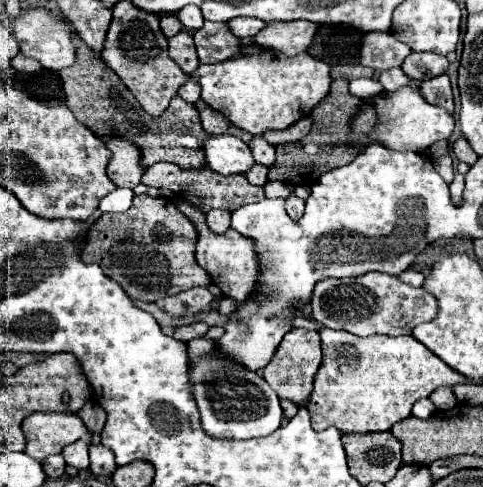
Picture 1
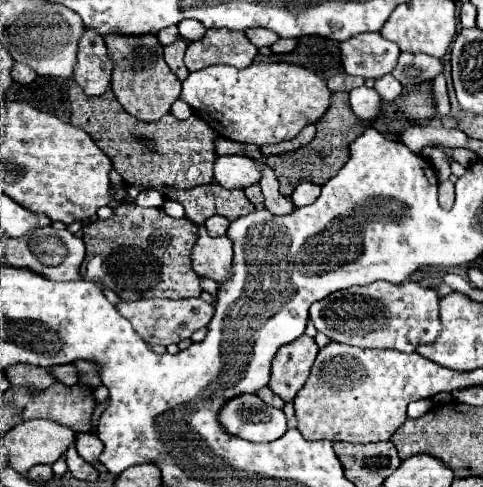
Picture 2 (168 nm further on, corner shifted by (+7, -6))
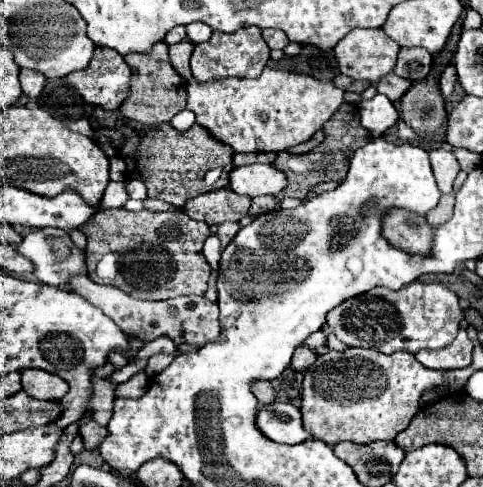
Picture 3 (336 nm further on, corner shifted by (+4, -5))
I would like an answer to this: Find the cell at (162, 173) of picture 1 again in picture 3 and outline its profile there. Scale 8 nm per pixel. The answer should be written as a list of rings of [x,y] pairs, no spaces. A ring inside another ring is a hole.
[[[229,188],[199,194],[195,198],[189,198],[185,204],[185,212],[189,218],[205,222],[205,224],[221,224],[221,222],[239,222],[251,206],[249,196],[239,196]]]

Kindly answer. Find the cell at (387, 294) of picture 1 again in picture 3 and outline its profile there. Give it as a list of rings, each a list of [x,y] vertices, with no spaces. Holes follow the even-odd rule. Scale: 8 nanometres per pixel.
[[[419,280],[403,286],[401,290],[373,288],[367,294],[343,300],[327,314],[327,326],[347,346],[377,348],[383,354],[407,350],[411,354],[431,348],[439,350],[451,344],[461,326],[461,306],[453,290],[443,284],[423,284]]]

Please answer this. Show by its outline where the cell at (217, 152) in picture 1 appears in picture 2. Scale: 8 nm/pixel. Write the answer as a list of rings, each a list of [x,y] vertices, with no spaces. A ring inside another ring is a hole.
[[[230,155],[216,159],[214,177],[226,189],[246,189],[254,183],[260,183],[262,169],[250,157]]]

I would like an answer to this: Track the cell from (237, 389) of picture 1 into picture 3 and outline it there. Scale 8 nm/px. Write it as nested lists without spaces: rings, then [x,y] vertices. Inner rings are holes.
[[[271,402],[257,410],[257,428],[273,442],[297,444],[307,440],[311,434],[301,424],[301,412],[291,402]]]

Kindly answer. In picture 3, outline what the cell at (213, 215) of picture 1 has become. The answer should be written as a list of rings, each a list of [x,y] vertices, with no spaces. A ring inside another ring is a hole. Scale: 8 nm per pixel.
[[[223,222],[223,224],[219,224],[217,226],[217,236],[221,240],[221,246],[227,246],[237,232],[239,232],[239,224],[237,222]]]

